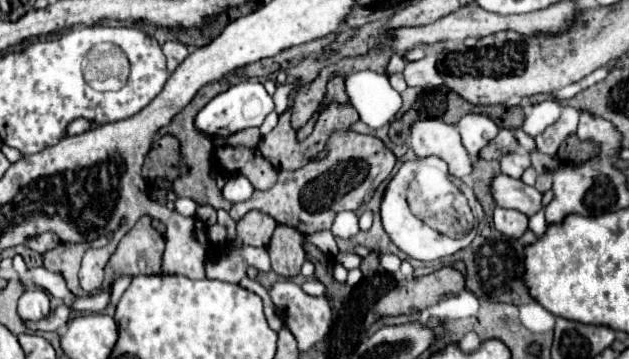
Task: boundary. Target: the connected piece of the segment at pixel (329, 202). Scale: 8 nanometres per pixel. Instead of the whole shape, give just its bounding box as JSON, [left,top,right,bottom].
[229,131,395,235]

